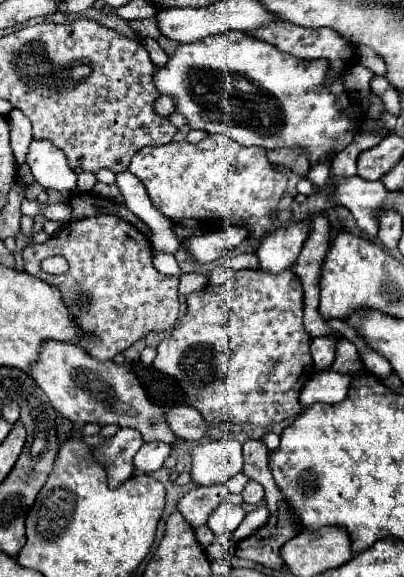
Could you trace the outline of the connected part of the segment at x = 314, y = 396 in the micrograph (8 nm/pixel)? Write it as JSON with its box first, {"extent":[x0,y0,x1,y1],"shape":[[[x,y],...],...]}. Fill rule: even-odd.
{"extent":[300,373,352,409],"shape":[[[316,373],[302,389],[300,393],[300,405],[302,409],[312,403],[338,403],[346,397],[348,387],[350,387],[352,375],[346,373]]]}

